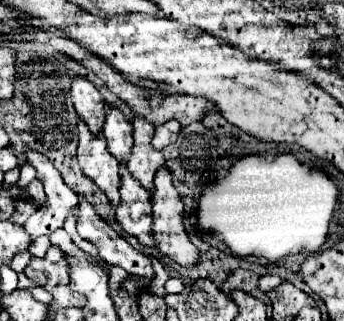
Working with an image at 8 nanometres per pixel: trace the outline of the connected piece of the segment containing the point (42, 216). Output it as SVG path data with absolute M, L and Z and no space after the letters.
M29 149L25 151L25 161L37 169L37 179L43 183L47 193L47 205L27 219L25 229L31 237L51 235L55 229L63 227L63 221L69 213L73 215L77 213L79 197L63 181L61 173L53 167L53 163L45 155Z

